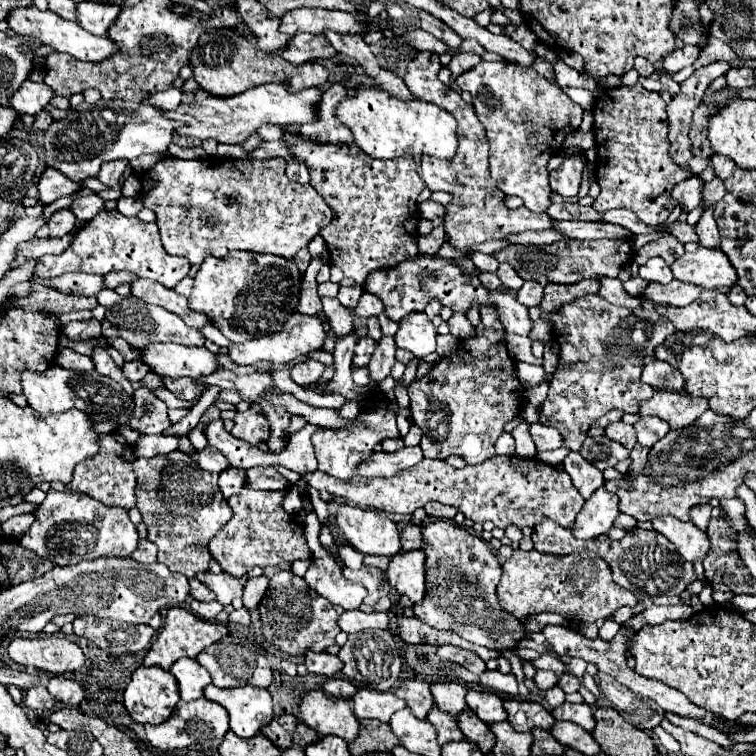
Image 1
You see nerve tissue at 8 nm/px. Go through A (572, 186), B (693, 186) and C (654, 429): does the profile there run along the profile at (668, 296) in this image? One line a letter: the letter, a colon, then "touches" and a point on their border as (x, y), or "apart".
A: apart
B: apart
C: apart

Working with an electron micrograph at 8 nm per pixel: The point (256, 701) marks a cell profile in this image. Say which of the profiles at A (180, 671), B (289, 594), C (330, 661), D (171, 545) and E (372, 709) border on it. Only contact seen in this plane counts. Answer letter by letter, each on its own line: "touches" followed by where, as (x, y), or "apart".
A: touches (204, 688)
B: apart
C: apart
D: apart
E: apart

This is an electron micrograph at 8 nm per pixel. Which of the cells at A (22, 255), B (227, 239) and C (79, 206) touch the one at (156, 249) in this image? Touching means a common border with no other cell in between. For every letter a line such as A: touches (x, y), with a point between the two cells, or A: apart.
A: touches (59, 253)
B: touches (166, 251)
C: touches (95, 215)

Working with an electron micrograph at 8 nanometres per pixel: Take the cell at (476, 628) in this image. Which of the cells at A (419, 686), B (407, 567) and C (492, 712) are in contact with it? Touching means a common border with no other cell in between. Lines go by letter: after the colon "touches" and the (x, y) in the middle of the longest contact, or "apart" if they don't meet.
A: apart
B: touches (424, 576)
C: apart

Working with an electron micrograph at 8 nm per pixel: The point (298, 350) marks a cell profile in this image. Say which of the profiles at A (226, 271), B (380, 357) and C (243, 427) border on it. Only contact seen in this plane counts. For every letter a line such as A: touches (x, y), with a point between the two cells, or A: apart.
A: touches (268, 332)
B: apart
C: apart

